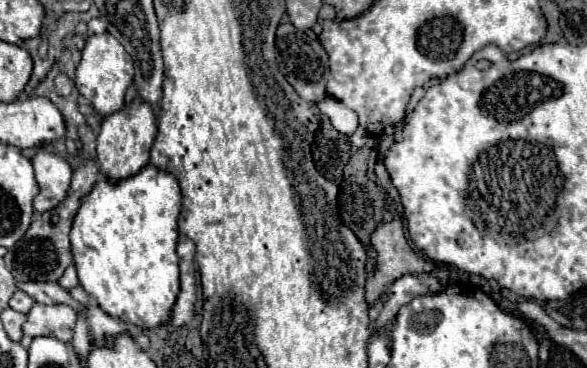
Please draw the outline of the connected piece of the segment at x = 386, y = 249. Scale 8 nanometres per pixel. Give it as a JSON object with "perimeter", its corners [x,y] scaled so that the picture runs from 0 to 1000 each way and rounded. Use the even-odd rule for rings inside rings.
{"perimeter":[[[668,598],[668,603],[658,603],[658,609],[647,609],[634,641],[630,641],[630,663],[637,668],[637,679],[644,685],[641,696],[641,739],[634,755],[627,755],[624,766],[624,821],[627,826],[637,826],[664,777],[675,755],[688,750],[688,745],[719,745],[719,739],[733,739],[739,723],[736,712],[716,701],[692,658],[692,641],[688,641],[688,620],[685,620],[685,598]]]}

